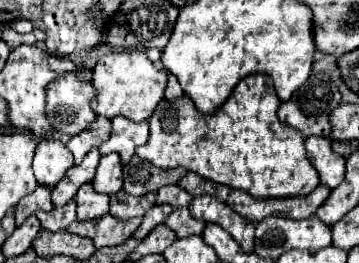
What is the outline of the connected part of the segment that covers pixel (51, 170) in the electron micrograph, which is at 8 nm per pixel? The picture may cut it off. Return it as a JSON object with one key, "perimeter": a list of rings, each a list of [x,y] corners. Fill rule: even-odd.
{"perimeter":[[[44,138],[38,142],[34,156],[34,174],[40,184],[54,186],[60,182],[62,174],[74,164],[68,146],[56,138]]]}

